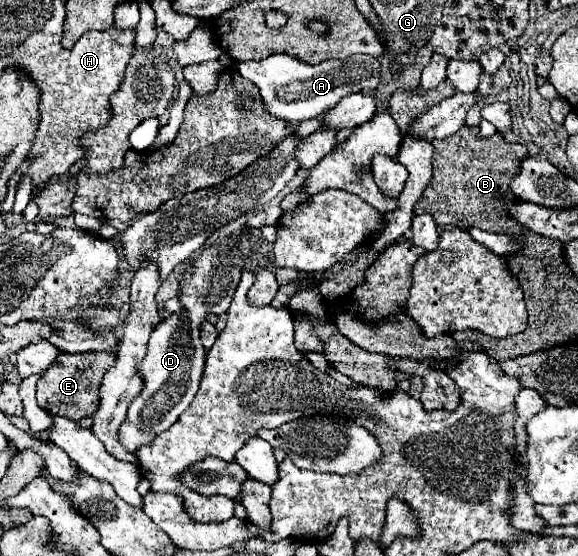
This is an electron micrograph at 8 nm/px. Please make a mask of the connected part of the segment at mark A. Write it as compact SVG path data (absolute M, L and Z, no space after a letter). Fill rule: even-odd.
M269 55L261 61L237 63L237 71L253 81L273 117L285 119L289 123L301 123L321 115L323 111L335 107L339 99L363 89L375 89L381 83L381 63L371 55L353 55L347 59L331 59L317 65L299 61L293 55Z

